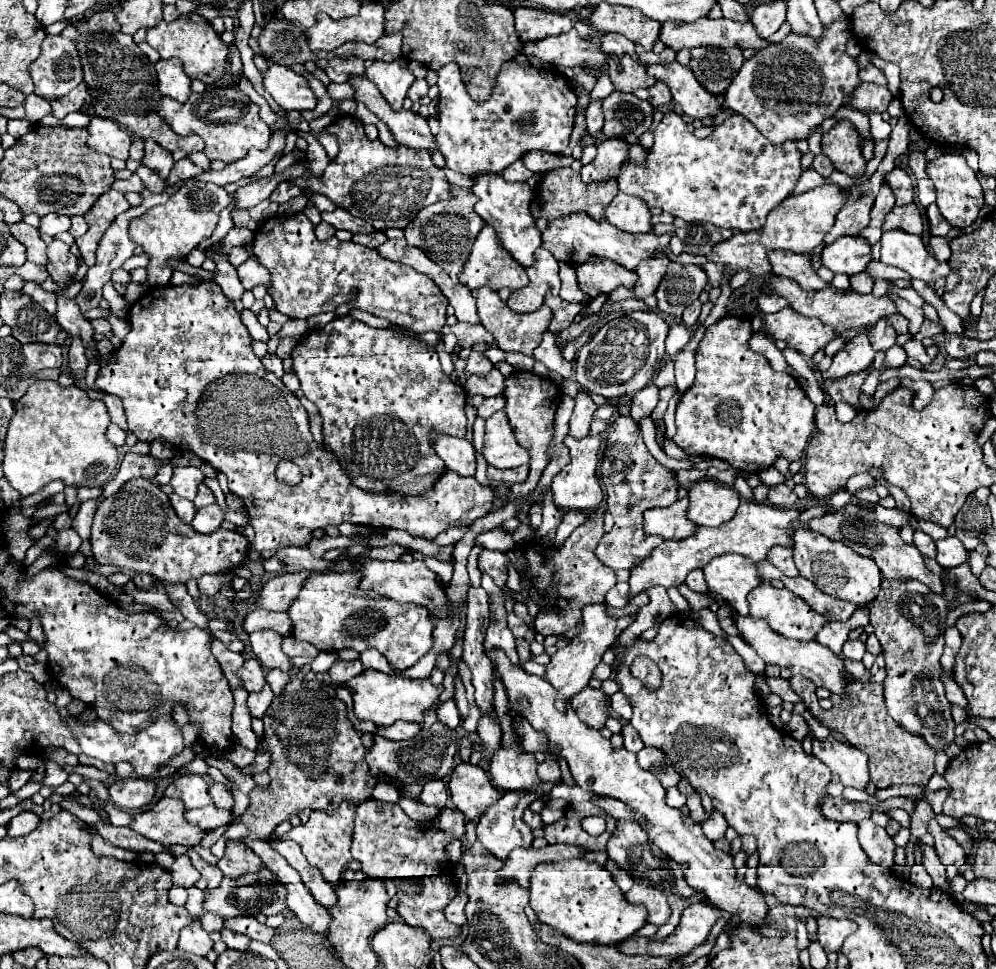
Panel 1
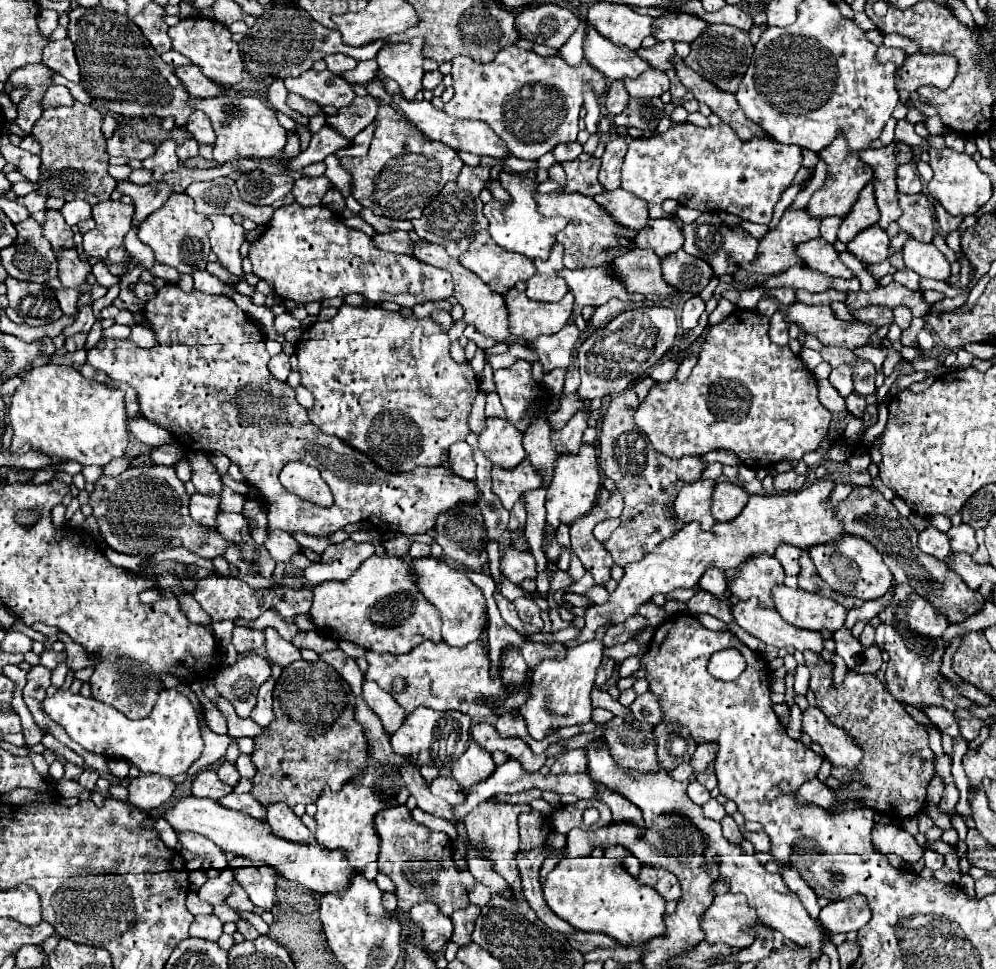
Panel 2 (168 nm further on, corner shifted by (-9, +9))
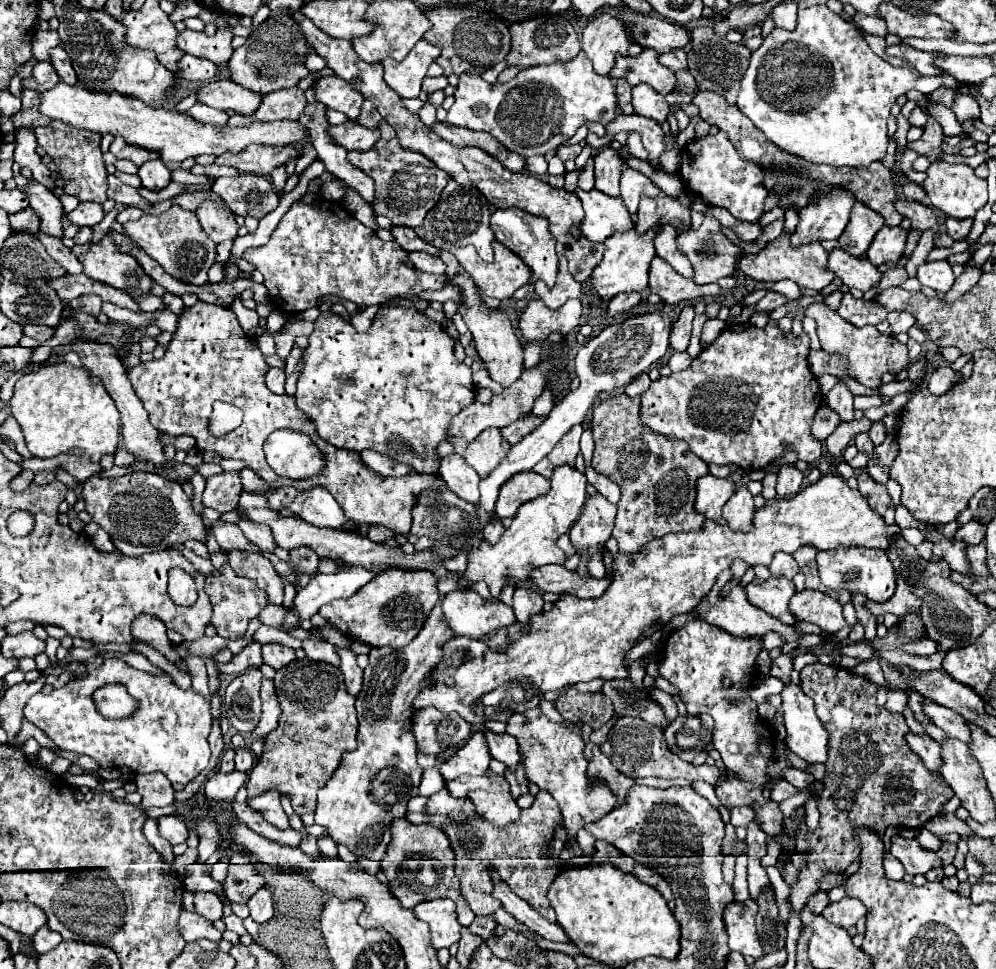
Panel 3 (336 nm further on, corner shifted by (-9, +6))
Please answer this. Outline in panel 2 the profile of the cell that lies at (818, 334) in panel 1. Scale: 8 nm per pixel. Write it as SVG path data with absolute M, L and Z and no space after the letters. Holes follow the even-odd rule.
M793 304L787 308L787 320L799 324L805 332L811 332L819 338L819 342L829 346L841 346L841 348L859 348L867 346L869 338L877 332L877 328L861 324L861 322L847 322L839 320L831 306L827 304Z

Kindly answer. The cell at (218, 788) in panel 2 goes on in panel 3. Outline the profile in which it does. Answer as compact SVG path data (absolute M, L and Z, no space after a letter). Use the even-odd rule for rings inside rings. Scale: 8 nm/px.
M215 771L207 779L203 793L209 801L229 801L235 797L235 793L245 783L245 779L247 779L247 775L239 773L239 771L233 771L231 775L223 775L223 773Z

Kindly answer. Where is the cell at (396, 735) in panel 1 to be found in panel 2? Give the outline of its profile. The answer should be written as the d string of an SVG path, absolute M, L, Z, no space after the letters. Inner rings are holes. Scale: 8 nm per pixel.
M363 678L363 700L367 706L381 718L387 734L393 734L405 720L405 710L395 702L389 692L379 688L379 684L373 684L373 680Z

